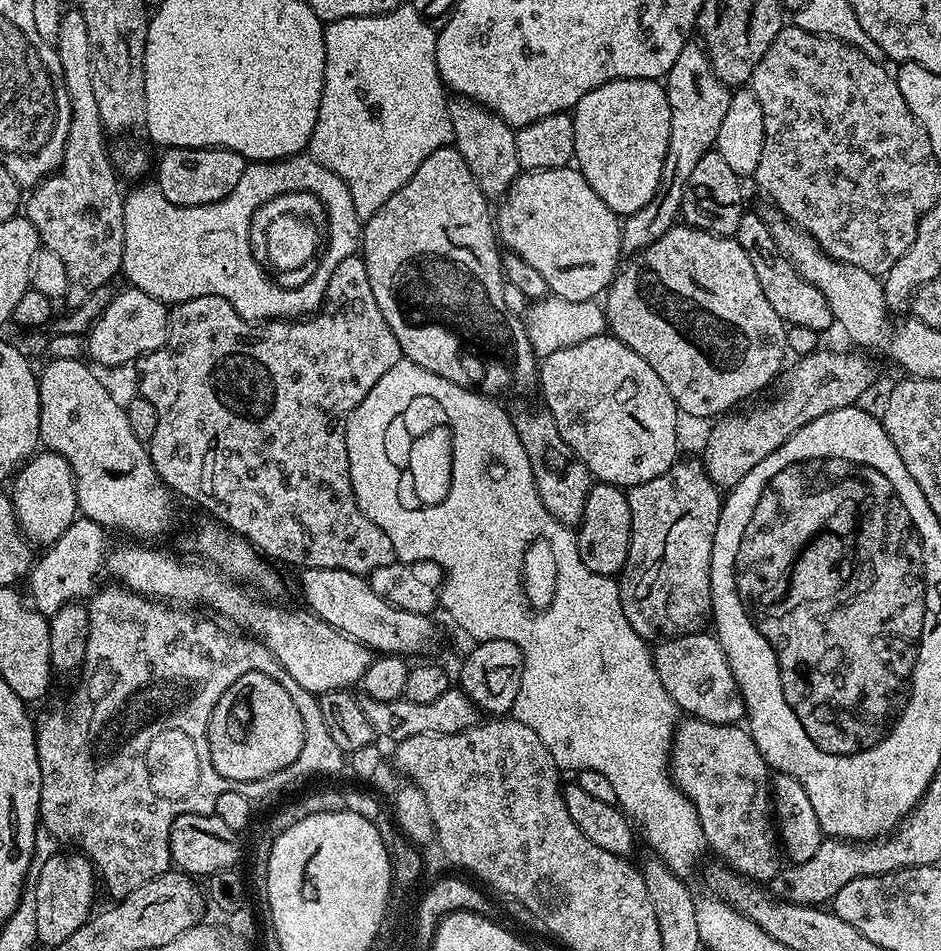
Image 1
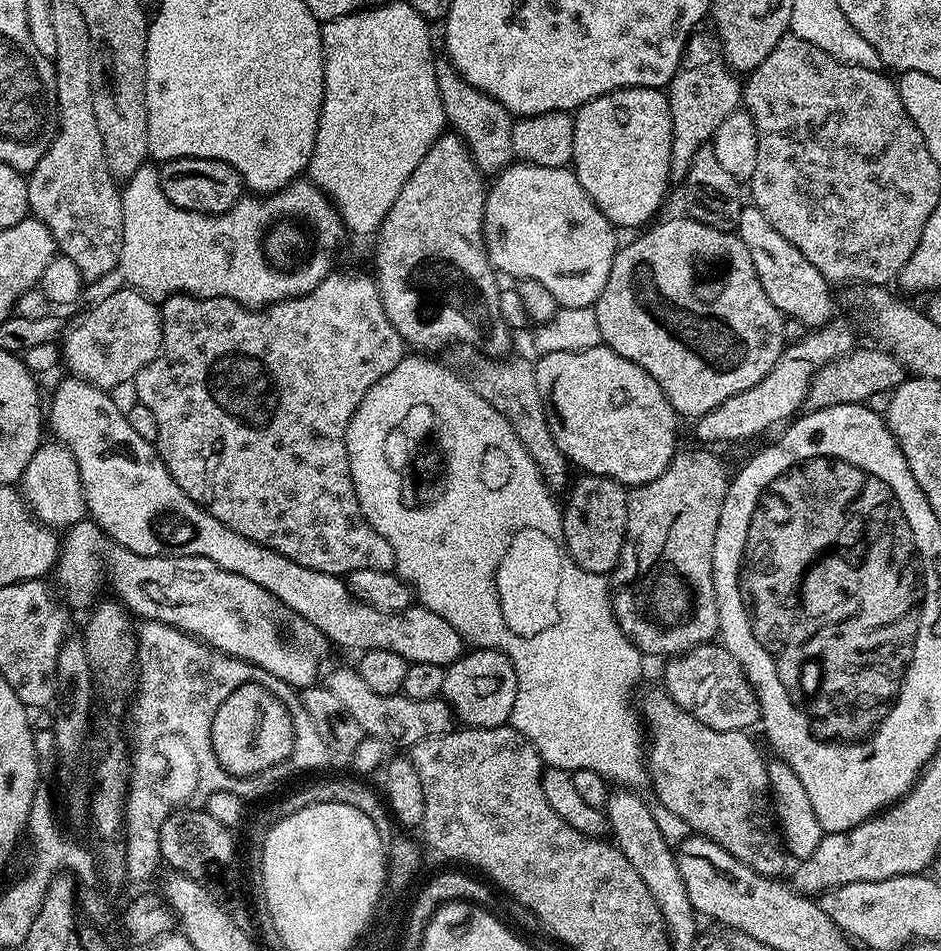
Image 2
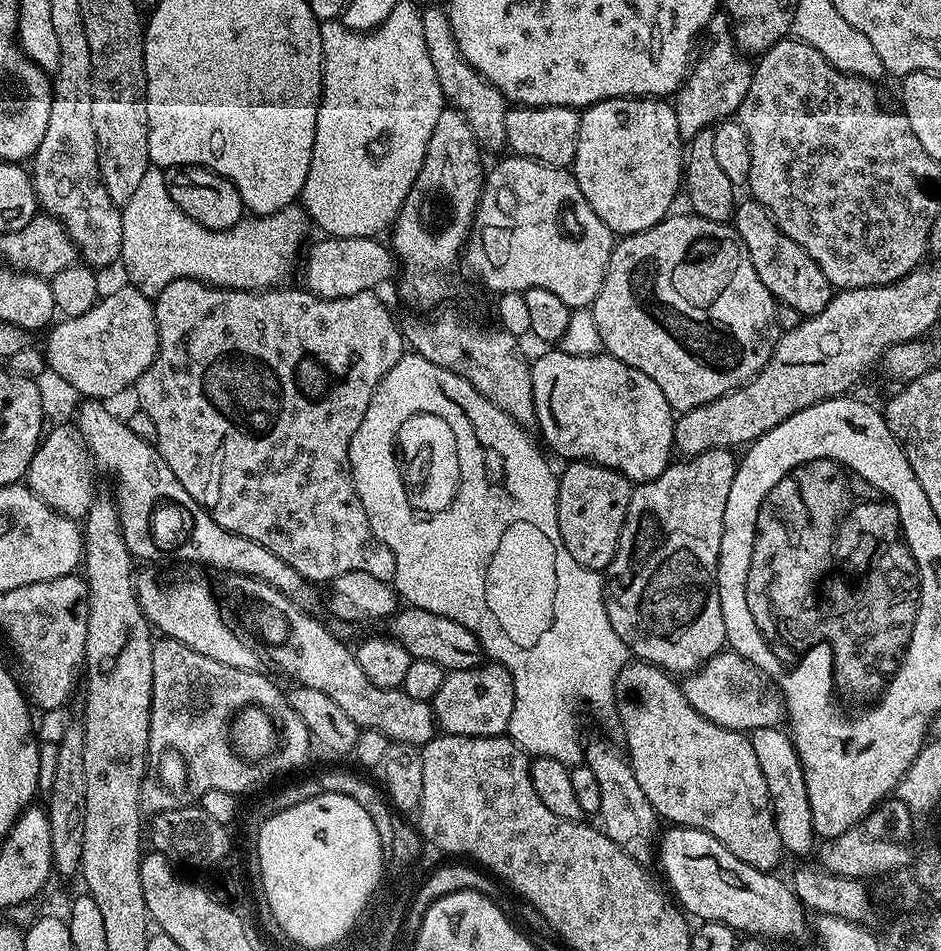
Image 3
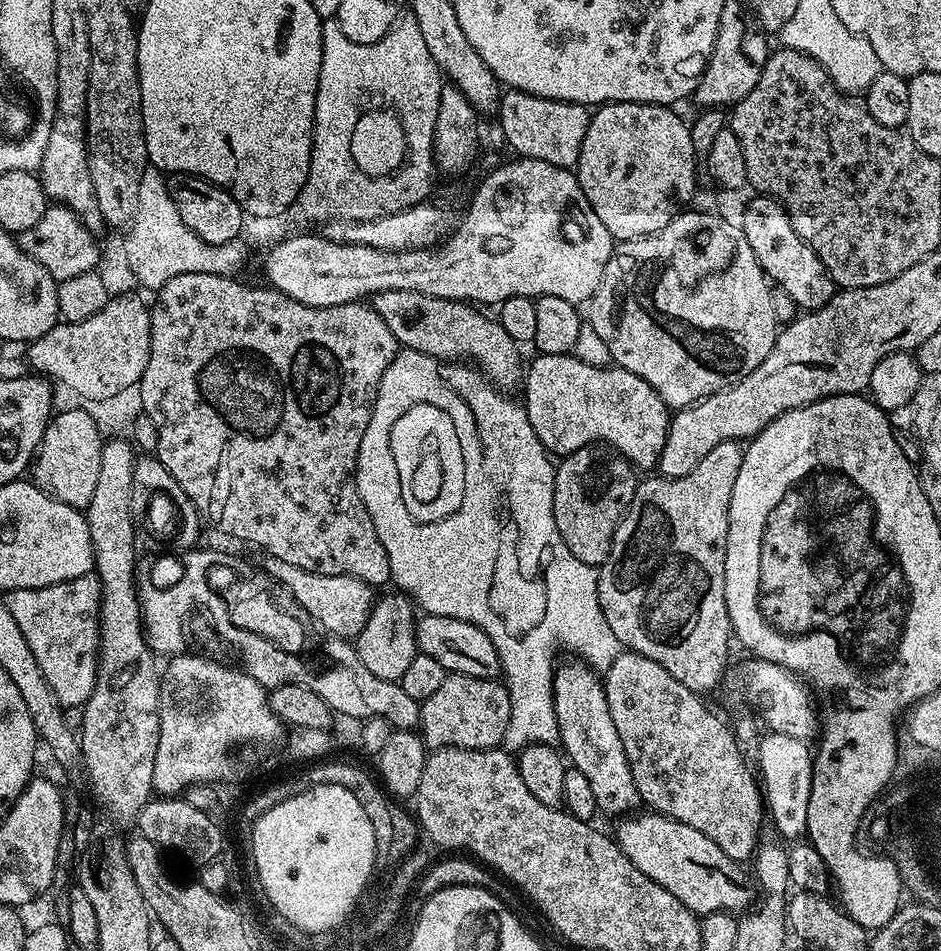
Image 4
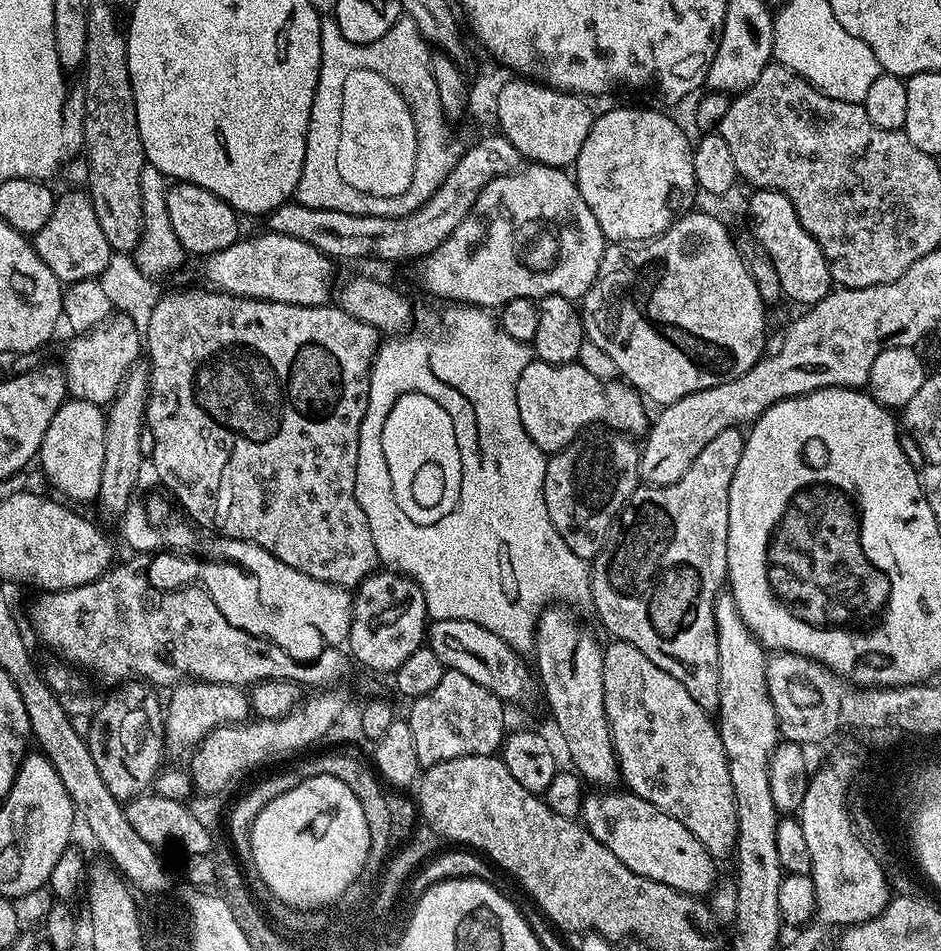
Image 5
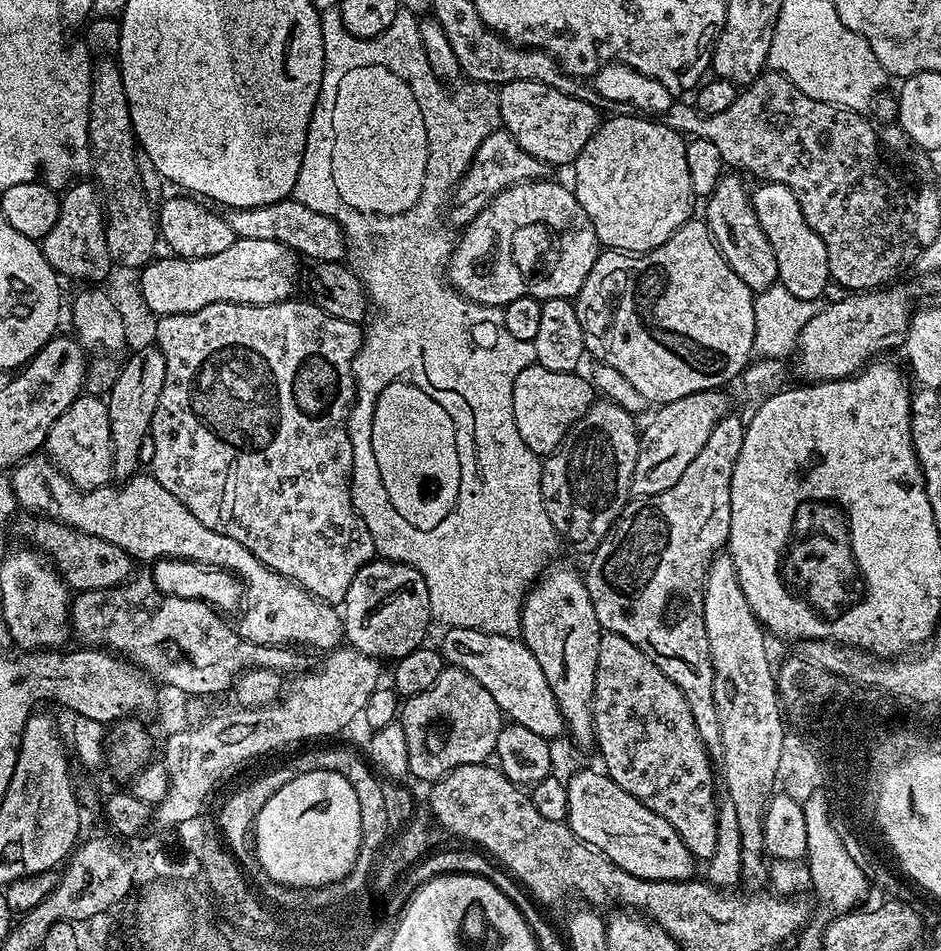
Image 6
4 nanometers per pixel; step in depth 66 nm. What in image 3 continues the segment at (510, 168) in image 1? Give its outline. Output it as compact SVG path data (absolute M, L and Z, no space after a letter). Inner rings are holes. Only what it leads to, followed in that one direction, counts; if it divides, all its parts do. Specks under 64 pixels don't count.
M425 7L421 11L421 18L422 32L425 35L430 62L433 63L434 72L438 75L439 86L445 99L466 117L476 140L481 143L483 149L487 151L488 149L503 149L507 145L505 114L508 109L508 101L496 87L486 82L462 57L445 9L441 7L440 9L427 9Z

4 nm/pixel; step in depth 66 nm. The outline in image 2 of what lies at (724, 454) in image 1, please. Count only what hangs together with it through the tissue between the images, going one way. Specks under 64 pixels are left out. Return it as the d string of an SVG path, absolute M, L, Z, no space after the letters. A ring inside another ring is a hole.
M857 346L845 356L839 356L819 368L812 376L812 386L808 389L806 401L807 407L815 410L839 404L864 404L871 396L876 396L879 392L891 393L898 385L904 383L906 369L898 362L898 358L879 346L871 347Z

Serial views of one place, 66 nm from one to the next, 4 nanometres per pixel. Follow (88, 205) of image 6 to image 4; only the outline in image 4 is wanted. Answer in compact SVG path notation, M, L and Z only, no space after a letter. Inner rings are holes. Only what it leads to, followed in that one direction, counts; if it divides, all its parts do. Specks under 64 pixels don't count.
M53 203L48 207L42 214L42 218L38 218L38 222L34 222L34 226L30 226L30 230L19 233L18 236L20 249L34 257L58 282L66 278L74 278L77 274L86 274L97 267L102 248L98 242L96 245L96 240L97 237L88 231L88 227L65 204L58 203Z

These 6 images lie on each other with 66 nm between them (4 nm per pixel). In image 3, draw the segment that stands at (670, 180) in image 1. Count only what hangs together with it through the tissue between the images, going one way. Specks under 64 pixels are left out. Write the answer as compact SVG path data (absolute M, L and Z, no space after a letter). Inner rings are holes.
M717 10L713 14L702 36L702 40L705 40L704 49L701 52L699 49L688 77L684 79L679 92L675 93L678 130L685 141L692 141L696 134L719 124L721 120L735 117L736 111L742 106L742 98L746 98L746 90L750 90L753 65L747 64L744 61L747 59L738 51L732 26L727 12Z

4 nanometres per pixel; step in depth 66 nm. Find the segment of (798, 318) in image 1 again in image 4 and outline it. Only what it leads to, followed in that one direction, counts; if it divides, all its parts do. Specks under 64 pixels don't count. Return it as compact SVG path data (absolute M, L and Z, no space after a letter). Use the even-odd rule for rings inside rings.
M759 194L753 197L745 206L744 217L739 217L738 223L765 276L775 287L790 294L797 309L811 310L826 306L826 302L830 302L836 295L838 285L830 278L826 266L822 266L818 254L814 254L814 250L810 250L810 246L806 246L806 242L798 238L798 234L794 234L794 226L790 226L790 218L779 200Z

